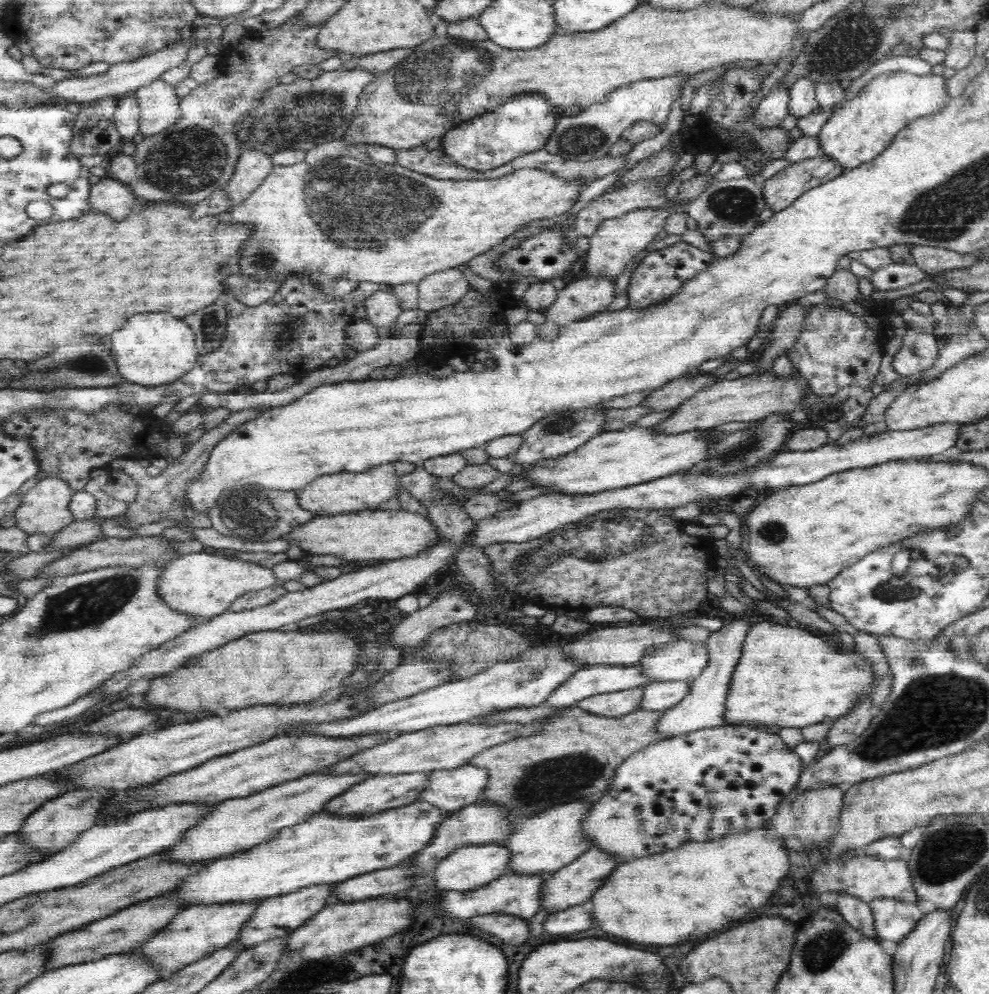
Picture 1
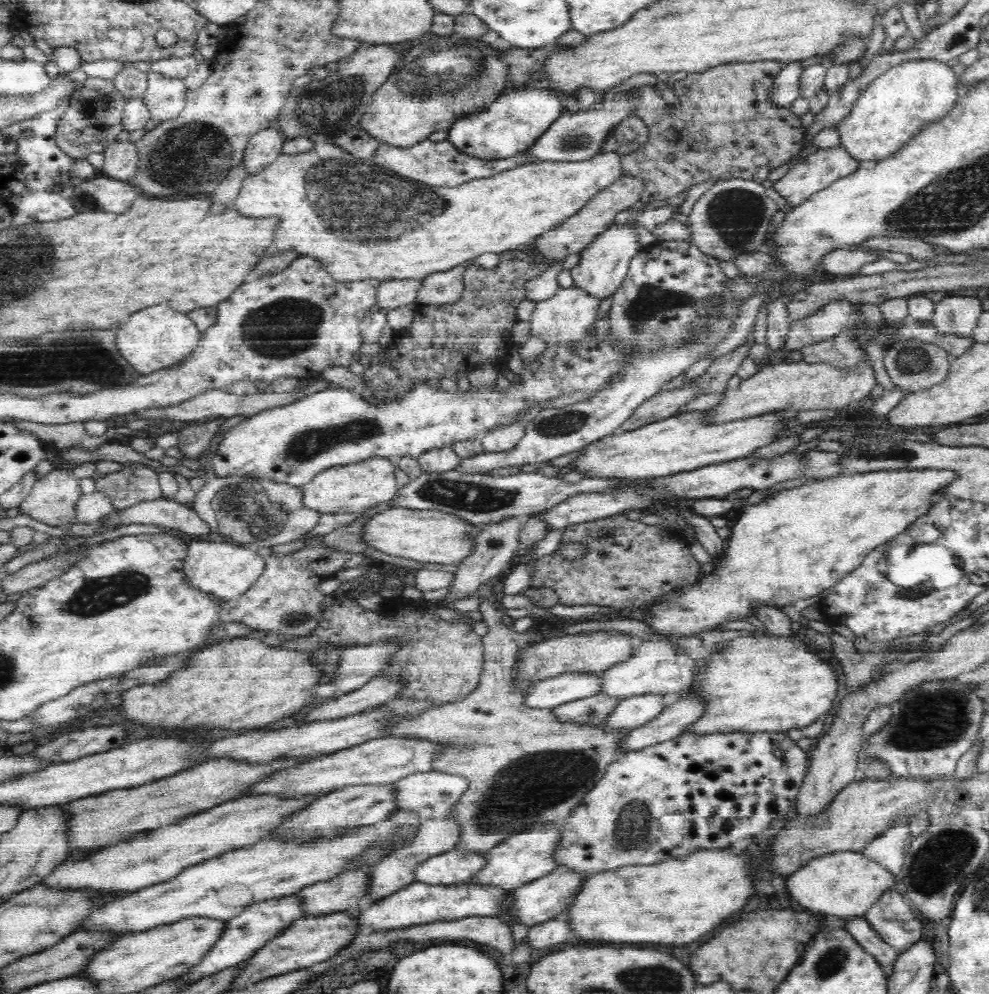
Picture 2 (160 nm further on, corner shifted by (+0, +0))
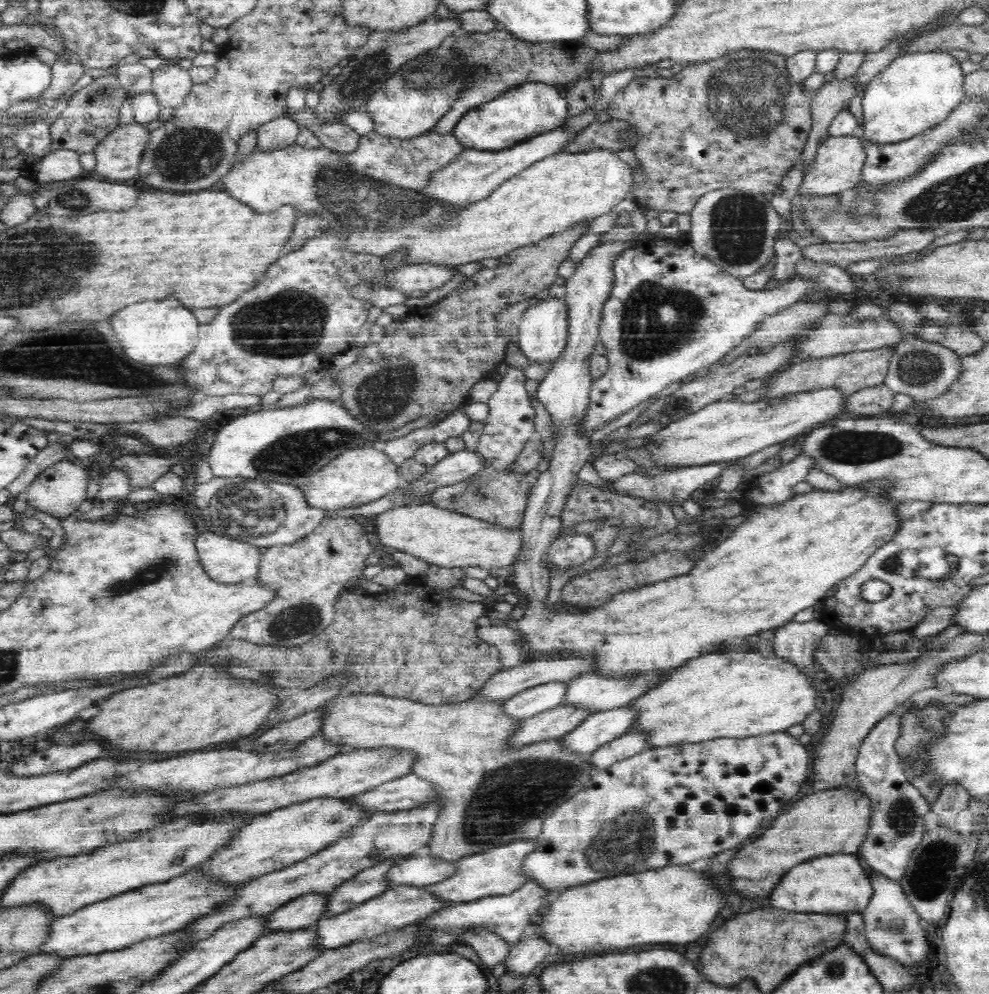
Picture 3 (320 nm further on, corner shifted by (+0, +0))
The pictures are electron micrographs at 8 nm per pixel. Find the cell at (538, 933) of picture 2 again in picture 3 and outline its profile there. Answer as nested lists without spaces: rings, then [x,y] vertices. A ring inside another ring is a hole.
[[[534,934],[530,938],[511,945],[505,959],[507,972],[515,976],[528,976],[550,952],[550,944],[542,935]]]

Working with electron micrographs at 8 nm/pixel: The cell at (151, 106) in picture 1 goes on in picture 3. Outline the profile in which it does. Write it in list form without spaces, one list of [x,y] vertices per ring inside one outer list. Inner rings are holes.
[[[178,64],[160,66],[152,72],[151,91],[160,105],[177,109],[190,94],[194,81]]]

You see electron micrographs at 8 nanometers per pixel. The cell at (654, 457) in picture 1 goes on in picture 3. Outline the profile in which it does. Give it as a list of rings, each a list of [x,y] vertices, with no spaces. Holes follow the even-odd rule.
[[[836,388],[789,394],[774,401],[744,403],[722,398],[677,422],[668,423],[664,430],[648,436],[652,442],[648,452],[658,458],[660,466],[678,464],[689,467],[709,462],[734,461],[798,436],[829,419],[839,418],[846,411],[844,402],[846,398]]]

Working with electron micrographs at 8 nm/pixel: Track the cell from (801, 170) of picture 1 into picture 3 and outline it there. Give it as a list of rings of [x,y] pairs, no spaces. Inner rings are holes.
[[[858,135],[829,137],[817,149],[815,162],[811,164],[798,188],[798,199],[830,196],[829,194],[838,194],[846,188],[858,186],[866,157],[865,145]]]

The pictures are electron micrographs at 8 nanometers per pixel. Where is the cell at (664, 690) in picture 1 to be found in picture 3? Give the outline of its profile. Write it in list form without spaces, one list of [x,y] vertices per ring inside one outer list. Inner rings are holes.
[[[627,705],[592,713],[582,724],[563,736],[564,745],[574,755],[588,756],[612,739],[629,732],[636,717],[637,710]]]

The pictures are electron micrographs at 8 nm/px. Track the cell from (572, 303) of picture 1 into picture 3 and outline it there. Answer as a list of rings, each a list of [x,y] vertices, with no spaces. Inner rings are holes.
[[[548,297],[540,303],[530,306],[522,315],[518,327],[518,346],[522,354],[529,362],[544,364],[544,362],[555,362],[560,353],[565,349],[569,336],[569,307],[564,297],[557,299]]]

